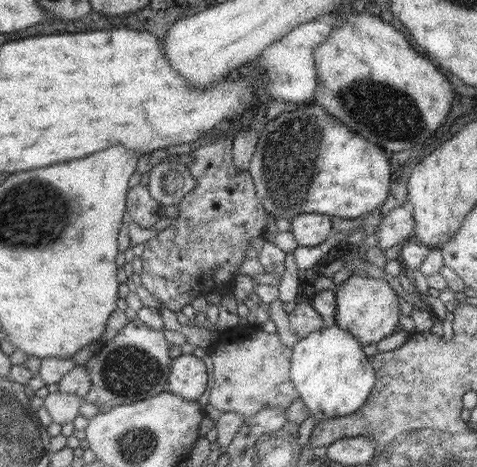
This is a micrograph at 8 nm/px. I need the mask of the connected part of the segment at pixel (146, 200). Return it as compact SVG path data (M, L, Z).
M138 184L127 193L127 211L142 228L154 229L156 222L166 216L164 208L161 202L152 198L147 186Z

